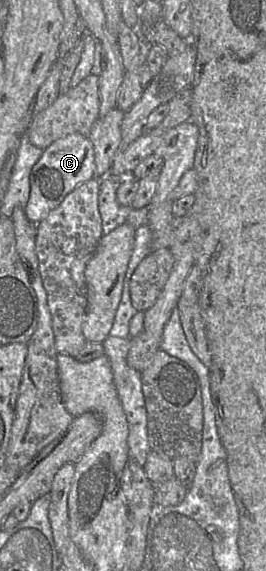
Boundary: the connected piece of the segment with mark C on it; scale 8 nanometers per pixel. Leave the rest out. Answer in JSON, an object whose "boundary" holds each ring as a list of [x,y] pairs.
{"boundary":[[[74,133],[54,141],[44,149],[30,174],[30,196],[25,206],[29,221],[39,223],[80,184],[95,178],[95,156],[88,135]]]}

